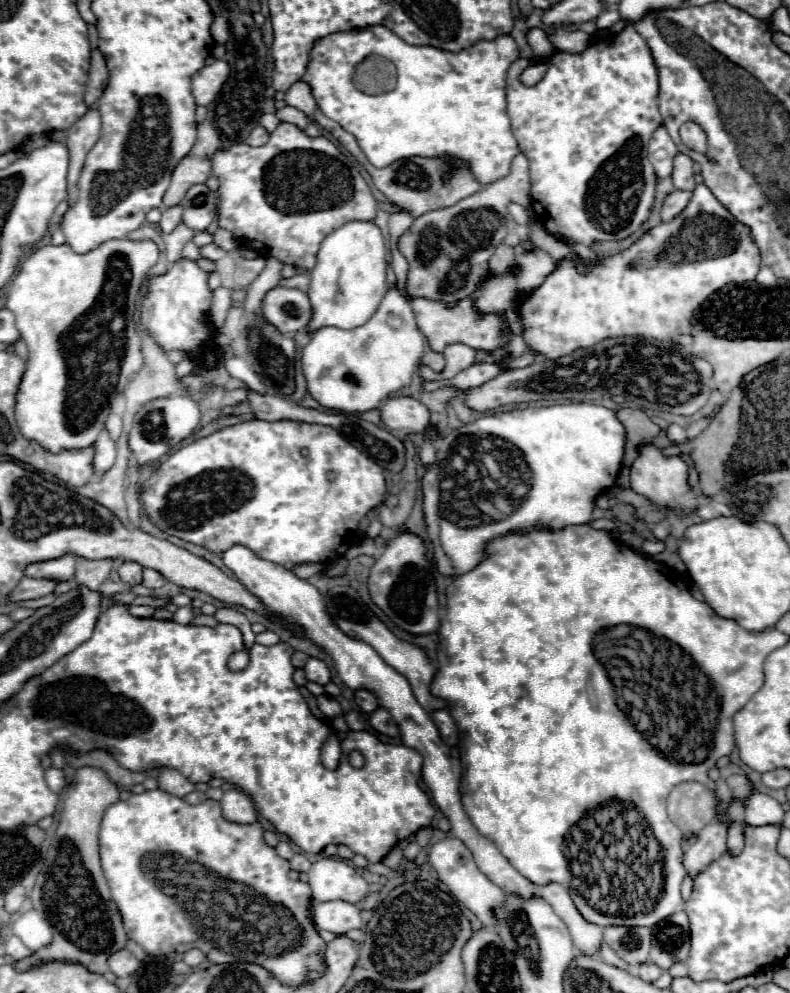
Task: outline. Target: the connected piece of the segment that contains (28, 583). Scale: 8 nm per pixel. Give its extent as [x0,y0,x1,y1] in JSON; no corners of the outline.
[9,576,59,602]

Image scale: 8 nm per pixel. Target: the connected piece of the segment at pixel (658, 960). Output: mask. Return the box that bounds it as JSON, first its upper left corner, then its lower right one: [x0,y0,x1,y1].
[649,912,689,970]

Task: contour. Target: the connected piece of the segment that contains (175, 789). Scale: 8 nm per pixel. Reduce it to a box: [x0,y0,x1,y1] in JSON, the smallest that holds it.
[157,768,195,798]

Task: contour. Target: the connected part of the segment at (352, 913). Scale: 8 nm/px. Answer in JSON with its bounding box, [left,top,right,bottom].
[313,900,361,934]

